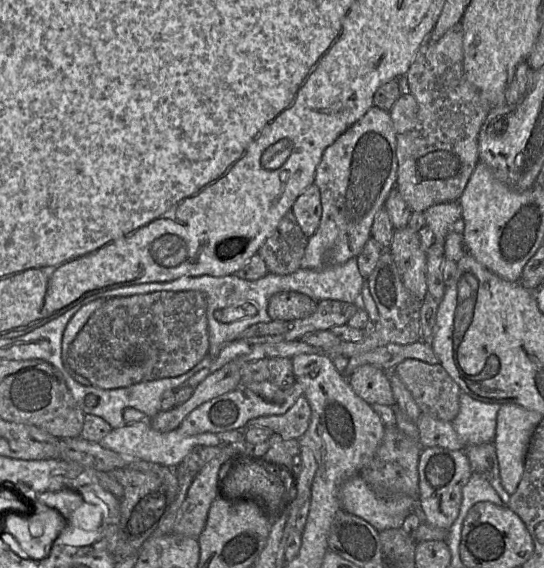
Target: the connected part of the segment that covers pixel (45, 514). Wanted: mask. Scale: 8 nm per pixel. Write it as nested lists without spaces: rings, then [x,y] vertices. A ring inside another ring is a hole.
[[[34,502],[29,507],[30,510],[42,512],[42,522],[25,522],[25,534],[37,539],[42,547],[51,549],[60,532],[68,524],[57,510],[40,502]]]

